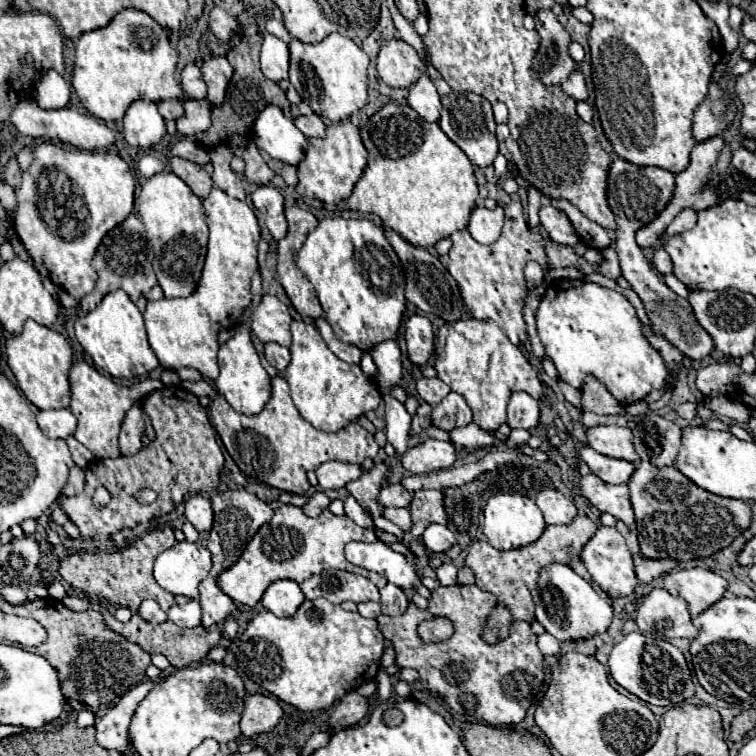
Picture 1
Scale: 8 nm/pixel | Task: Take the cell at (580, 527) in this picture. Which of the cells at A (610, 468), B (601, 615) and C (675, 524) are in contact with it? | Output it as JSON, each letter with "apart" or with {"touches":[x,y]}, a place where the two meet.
{"A":"apart","B":{"touches":[537,581]},"C":"apart"}

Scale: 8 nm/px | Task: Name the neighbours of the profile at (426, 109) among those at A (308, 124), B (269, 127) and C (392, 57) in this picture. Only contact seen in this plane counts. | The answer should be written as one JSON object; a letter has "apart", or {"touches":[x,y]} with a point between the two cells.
{"A":"apart","B":"apart","C":{"touches":[417,79]}}

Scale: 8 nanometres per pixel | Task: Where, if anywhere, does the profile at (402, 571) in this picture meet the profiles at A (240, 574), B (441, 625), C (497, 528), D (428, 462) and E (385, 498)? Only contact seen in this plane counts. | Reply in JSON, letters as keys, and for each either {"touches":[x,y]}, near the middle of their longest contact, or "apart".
{"A":{"touches":[362,566]},"B":"apart","C":"apart","D":"apart","E":"apart"}

